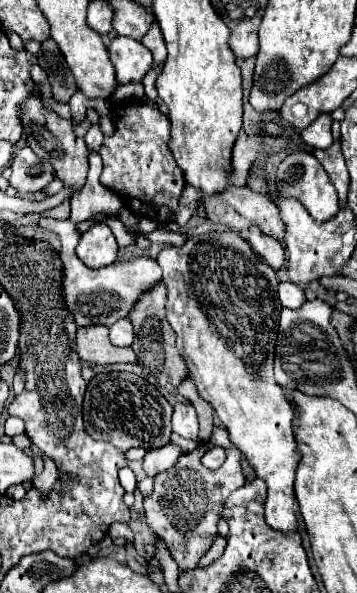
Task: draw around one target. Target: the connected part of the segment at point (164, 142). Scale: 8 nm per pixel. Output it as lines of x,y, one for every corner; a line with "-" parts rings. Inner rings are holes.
127,101
115,107
113,123
113,137
105,137
99,151
103,159
101,183
115,191
133,213
153,221
173,221
179,195
185,187
185,177
175,165
169,149
169,117
157,103
141,105
139,101

